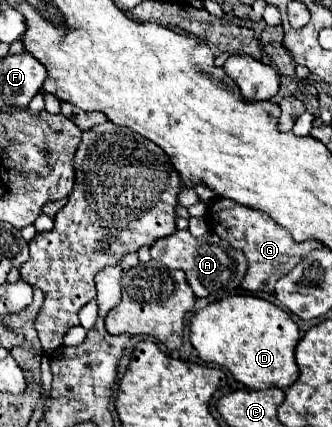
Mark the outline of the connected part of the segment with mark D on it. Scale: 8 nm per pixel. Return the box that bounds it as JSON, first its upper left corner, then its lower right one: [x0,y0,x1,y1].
[191,294,301,390]

